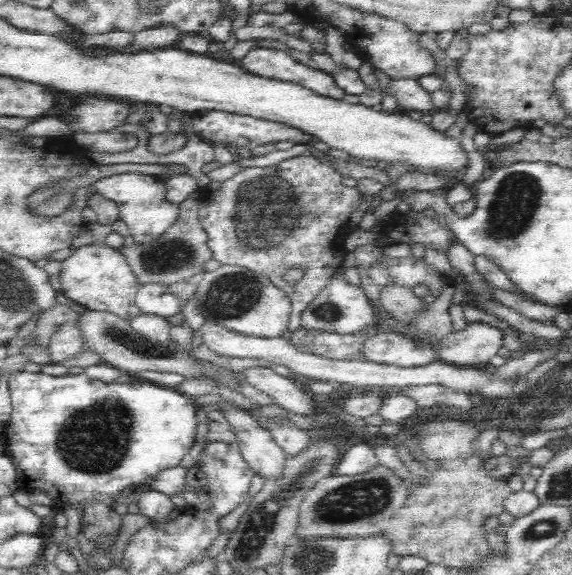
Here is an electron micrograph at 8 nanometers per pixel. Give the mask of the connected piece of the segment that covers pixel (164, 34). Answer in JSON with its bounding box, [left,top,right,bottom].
[124,25,182,52]

